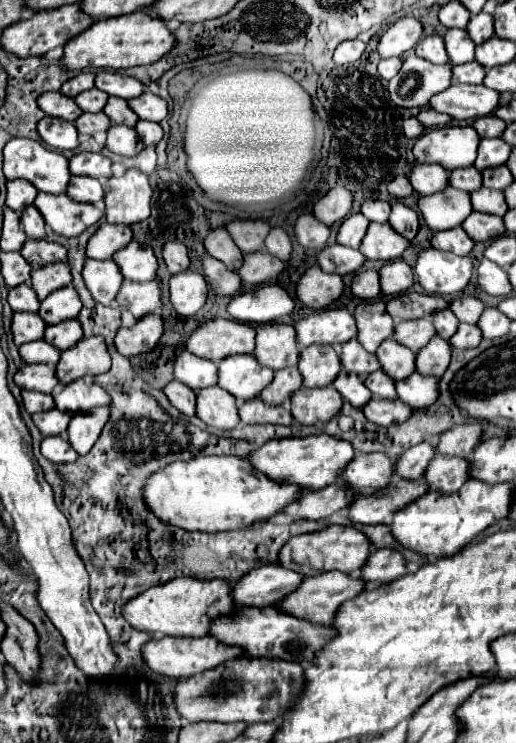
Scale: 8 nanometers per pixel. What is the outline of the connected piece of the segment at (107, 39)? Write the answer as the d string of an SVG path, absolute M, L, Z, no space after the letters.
M134 12L128 16L114 16L108 20L96 20L88 30L72 38L64 48L64 66L68 70L82 68L130 68L158 62L164 54L168 54L176 46L176 36L164 20L156 20L154 16L144 16L144 12Z

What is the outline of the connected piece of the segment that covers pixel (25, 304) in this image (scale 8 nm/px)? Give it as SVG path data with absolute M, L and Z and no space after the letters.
M20 284L16 288L10 288L8 304L12 306L14 312L38 312L40 300L38 300L36 292L30 286Z

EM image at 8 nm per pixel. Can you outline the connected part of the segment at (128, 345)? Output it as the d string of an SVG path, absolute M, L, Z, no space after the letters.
M158 314L140 318L132 328L120 328L114 344L122 356L138 356L154 350L164 336L164 322Z

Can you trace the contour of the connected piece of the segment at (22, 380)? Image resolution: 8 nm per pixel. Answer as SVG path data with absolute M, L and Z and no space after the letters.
M26 364L26 366L22 366L16 372L14 382L22 390L36 390L36 392L44 392L44 394L52 392L52 388L58 384L54 366L46 366L46 364Z

